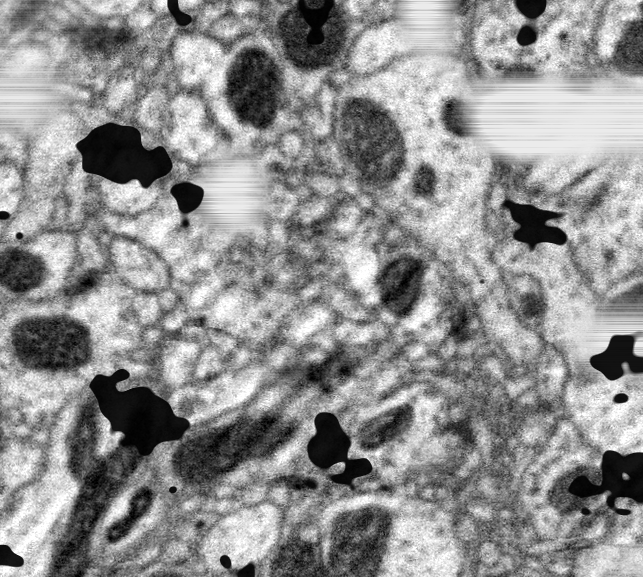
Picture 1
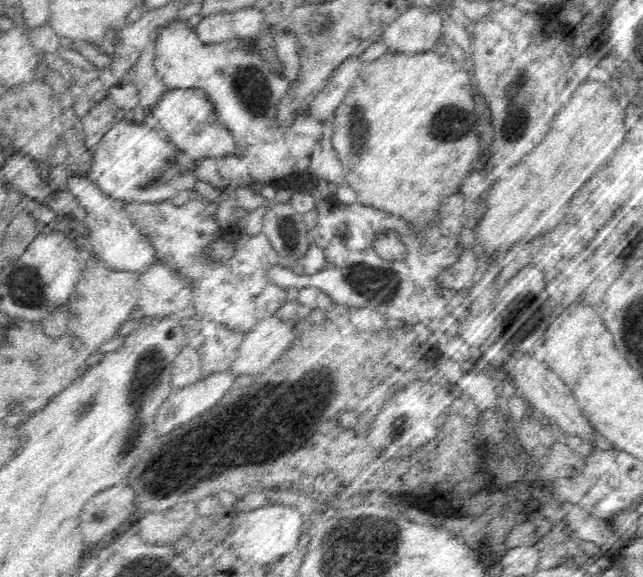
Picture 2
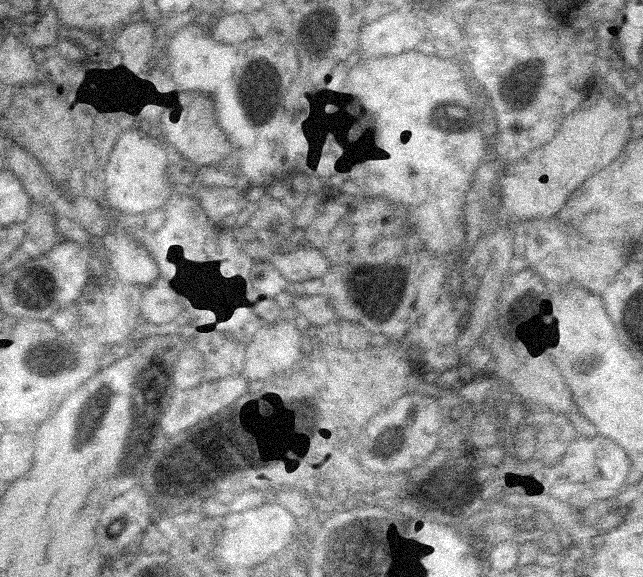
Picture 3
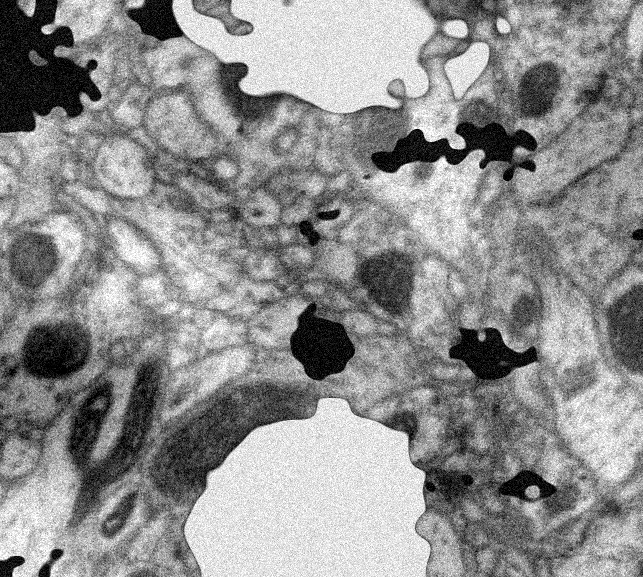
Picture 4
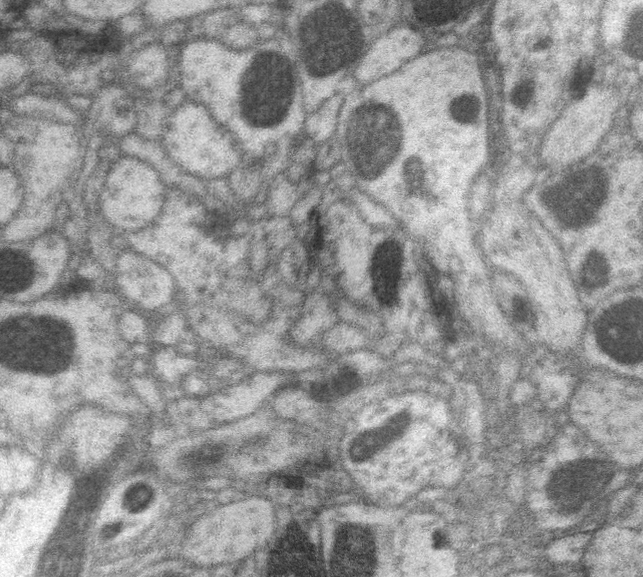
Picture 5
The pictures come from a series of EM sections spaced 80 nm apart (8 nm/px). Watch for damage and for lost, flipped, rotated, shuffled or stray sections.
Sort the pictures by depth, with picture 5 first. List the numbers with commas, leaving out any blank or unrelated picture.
5, 1, 4, 3, 2

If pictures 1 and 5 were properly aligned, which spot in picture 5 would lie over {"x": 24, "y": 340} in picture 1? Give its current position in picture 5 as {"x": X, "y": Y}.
{"x": 4, "y": 345}

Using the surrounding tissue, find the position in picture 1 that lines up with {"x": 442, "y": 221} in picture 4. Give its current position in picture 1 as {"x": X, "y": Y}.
{"x": 452, "y": 230}

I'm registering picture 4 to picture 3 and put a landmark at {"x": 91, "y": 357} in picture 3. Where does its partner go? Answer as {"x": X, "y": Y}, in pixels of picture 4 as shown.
{"x": 93, "y": 348}

